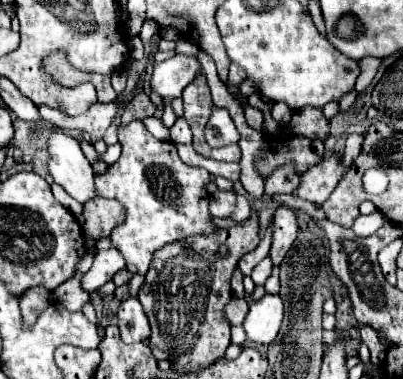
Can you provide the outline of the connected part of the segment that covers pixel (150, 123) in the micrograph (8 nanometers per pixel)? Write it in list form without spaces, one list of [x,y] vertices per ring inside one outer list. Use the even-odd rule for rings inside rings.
[[[146,117],[142,123],[144,123],[144,127],[146,127],[146,129],[156,137],[156,139],[166,141],[166,139],[170,137],[168,129],[162,125],[162,121],[160,121],[160,119],[156,119],[156,117]]]

